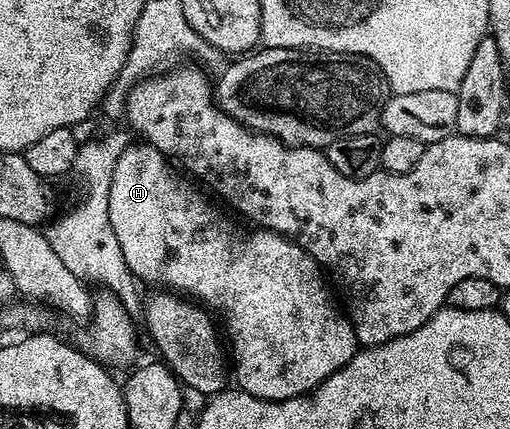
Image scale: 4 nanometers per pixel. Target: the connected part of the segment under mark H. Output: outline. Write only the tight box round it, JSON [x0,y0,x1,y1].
[107,143,359,401]

